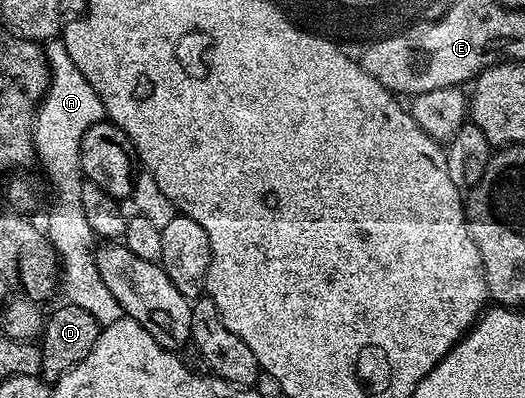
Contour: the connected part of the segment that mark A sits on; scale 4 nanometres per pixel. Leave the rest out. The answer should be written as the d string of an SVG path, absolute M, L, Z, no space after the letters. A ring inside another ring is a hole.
M60 38L47 39L44 51L50 67L50 85L46 97L38 105L38 114L34 117L34 150L37 159L42 159L42 164L50 175L54 200L58 203L47 214L44 231L61 262L62 280L64 284L66 282L65 299L80 306L80 310L88 310L88 314L92 314L98 324L105 326L121 320L123 310L97 269L96 237L92 226L88 226L84 206L72 202L72 198L77 198L80 194L80 142L88 129L103 123L106 111L96 90L92 90L88 78L84 78L76 62L68 58L68 50Z

